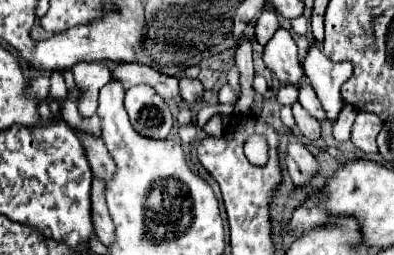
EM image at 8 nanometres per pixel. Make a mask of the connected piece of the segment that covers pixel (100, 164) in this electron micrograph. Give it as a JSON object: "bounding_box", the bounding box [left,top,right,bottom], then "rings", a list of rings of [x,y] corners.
{"bounding_box":[79,133,115,181],"rings":[[[87,133],[79,135],[79,139],[83,141],[83,149],[87,153],[87,161],[93,169],[93,175],[103,179],[103,181],[109,181],[115,173],[115,161],[107,153],[103,139],[101,137],[87,137]]]}

